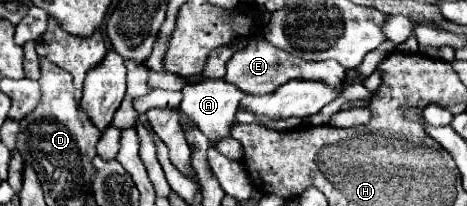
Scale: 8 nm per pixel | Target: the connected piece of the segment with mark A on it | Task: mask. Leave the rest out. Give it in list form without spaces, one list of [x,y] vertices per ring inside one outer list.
[[[223,78],[219,80],[203,80],[197,84],[185,84],[181,90],[181,110],[197,124],[197,128],[213,142],[217,138],[229,136],[229,126],[233,126],[231,120],[235,120],[235,112],[239,108],[239,98],[245,96],[247,92],[241,92],[235,84],[225,82]]]

